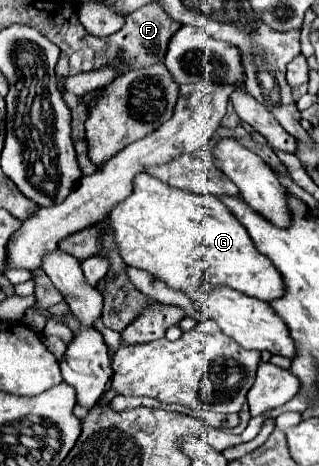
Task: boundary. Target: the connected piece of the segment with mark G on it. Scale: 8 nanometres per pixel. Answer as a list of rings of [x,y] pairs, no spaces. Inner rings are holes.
[[[138,174],[132,196],[110,212],[110,228],[128,266],[154,274],[174,290],[210,294],[214,288],[228,286],[266,302],[286,292],[282,274],[256,250],[246,228],[218,198],[190,194],[150,174]]]

